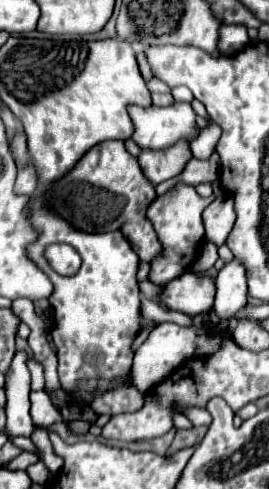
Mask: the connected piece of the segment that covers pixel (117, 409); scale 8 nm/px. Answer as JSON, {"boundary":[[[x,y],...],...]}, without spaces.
{"boundary":[[[120,384],[116,390],[110,390],[106,394],[100,394],[90,404],[98,414],[122,414],[122,412],[136,412],[144,404],[144,394],[140,394],[136,388],[128,384]]]}

